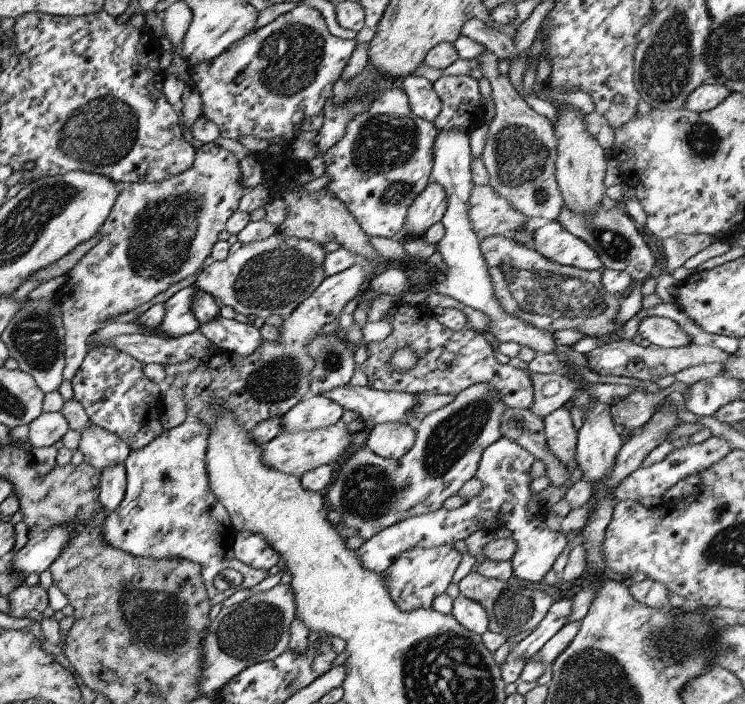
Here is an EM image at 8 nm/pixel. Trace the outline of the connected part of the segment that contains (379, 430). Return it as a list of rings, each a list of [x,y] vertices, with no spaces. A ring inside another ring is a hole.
[[[401,422],[381,423],[373,426],[364,448],[381,459],[395,462],[414,444],[415,427]]]

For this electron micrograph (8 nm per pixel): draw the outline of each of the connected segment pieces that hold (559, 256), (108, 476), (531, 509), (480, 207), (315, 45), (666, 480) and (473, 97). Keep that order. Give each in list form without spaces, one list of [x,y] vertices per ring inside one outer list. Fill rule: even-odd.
[[[551,221],[531,234],[533,249],[547,261],[580,270],[602,268],[597,254],[583,240],[573,236],[559,222]]]
[[[113,464],[100,471],[98,500],[106,514],[121,504],[126,490],[126,472],[123,464]]]
[[[501,437],[485,448],[477,464],[474,478],[481,481],[481,492],[465,500],[455,509],[438,509],[434,512],[410,517],[371,536],[355,549],[361,568],[383,573],[397,556],[409,548],[432,548],[453,545],[465,540],[478,530],[494,532],[505,528],[511,532],[511,539],[517,544],[515,554],[510,558],[512,576],[527,582],[541,582],[543,576],[552,570],[555,559],[566,551],[567,541],[563,534],[553,532],[545,525],[546,509],[538,502],[537,495],[530,491],[529,470],[535,458],[518,446],[513,440]]]
[[[473,185],[467,200],[467,210],[473,234],[477,234],[480,242],[485,236],[512,237],[513,232],[526,226],[528,220],[527,216],[511,208],[509,202],[488,185]]]
[[[300,5],[277,16],[270,24],[239,38],[208,63],[190,66],[188,85],[197,87],[201,115],[219,128],[221,138],[237,141],[238,136],[253,136],[259,140],[265,139],[267,143],[275,138],[285,138],[285,143],[290,143],[293,134],[301,129],[304,118],[322,113],[333,82],[343,72],[356,47],[354,40],[341,40],[331,35],[323,19],[318,10]]]
[[[710,436],[707,440],[703,440],[701,444],[691,444],[679,449],[673,450],[669,455],[665,456],[661,462],[653,464],[652,466],[642,468],[639,466],[632,474],[625,476],[619,486],[615,490],[615,501],[633,500],[639,501],[642,498],[657,497],[660,498],[679,480],[683,480],[685,476],[691,474],[699,474],[705,468],[709,468],[711,464],[715,464],[717,460],[723,458],[726,449],[728,448],[725,440]]]
[[[468,75],[439,76],[432,88],[440,101],[440,112],[432,124],[435,129],[459,128],[469,135],[481,119],[478,82]]]

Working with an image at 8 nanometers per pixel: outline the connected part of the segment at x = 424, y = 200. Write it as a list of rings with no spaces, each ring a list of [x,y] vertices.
[[[428,182],[423,192],[413,200],[405,216],[407,239],[421,237],[427,229],[440,222],[445,213],[447,198],[437,182]]]

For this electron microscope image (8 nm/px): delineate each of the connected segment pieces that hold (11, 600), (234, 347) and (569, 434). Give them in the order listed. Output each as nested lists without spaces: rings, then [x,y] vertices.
[[[20,583],[5,598],[9,605],[7,615],[17,619],[25,618],[31,610],[41,613],[48,606],[46,590],[38,584],[26,586],[25,583]]]
[[[217,316],[211,322],[199,324],[197,328],[211,345],[217,346],[221,351],[236,352],[239,356],[253,354],[259,344],[263,342],[260,331],[250,322],[241,324],[235,320],[227,320]]]
[[[560,407],[547,414],[542,422],[549,452],[555,458],[559,458],[559,462],[563,462],[567,470],[573,470],[576,467],[574,453],[578,436],[575,417],[568,410]]]

